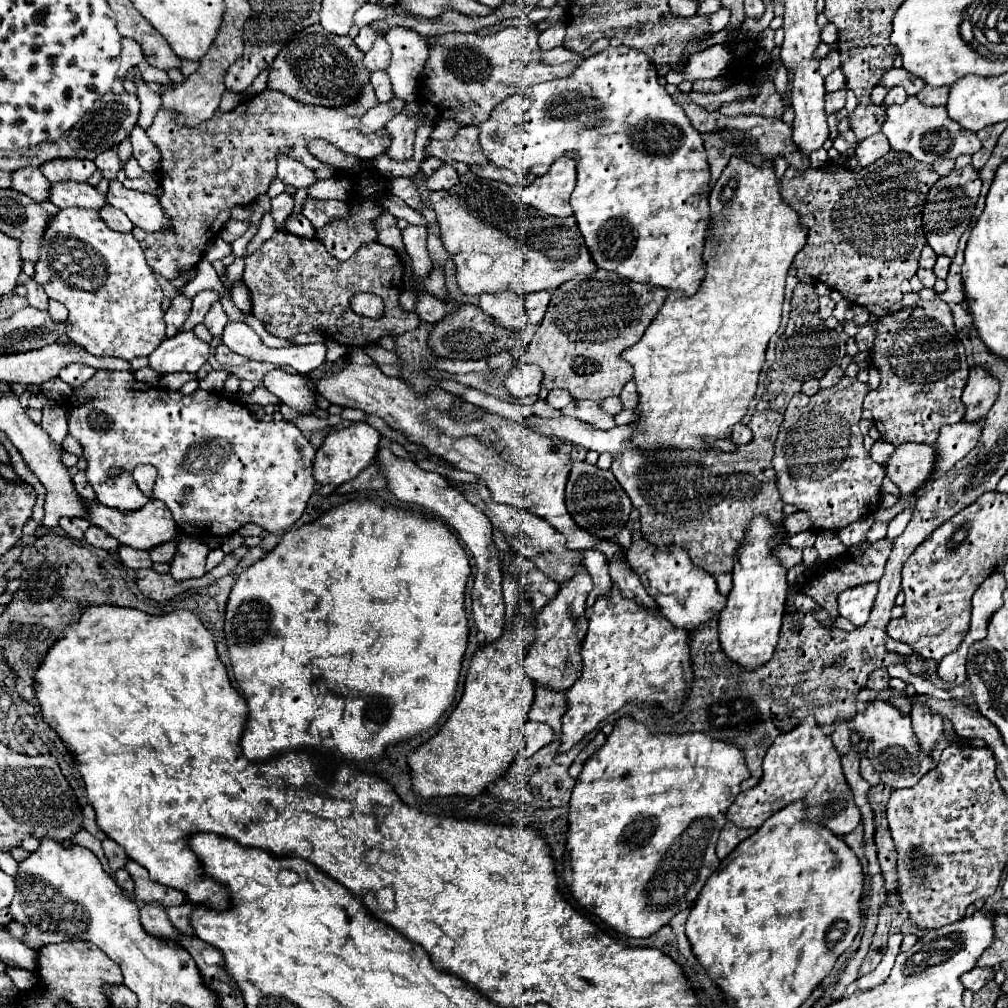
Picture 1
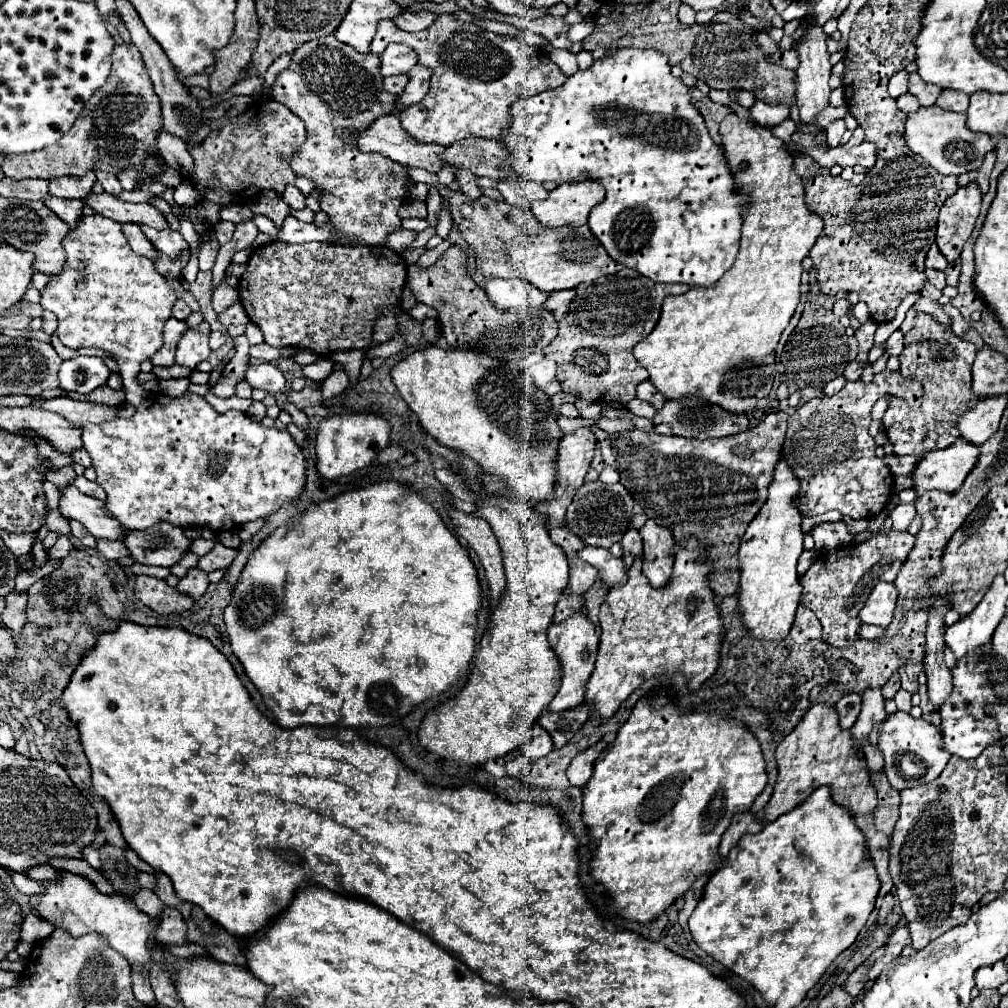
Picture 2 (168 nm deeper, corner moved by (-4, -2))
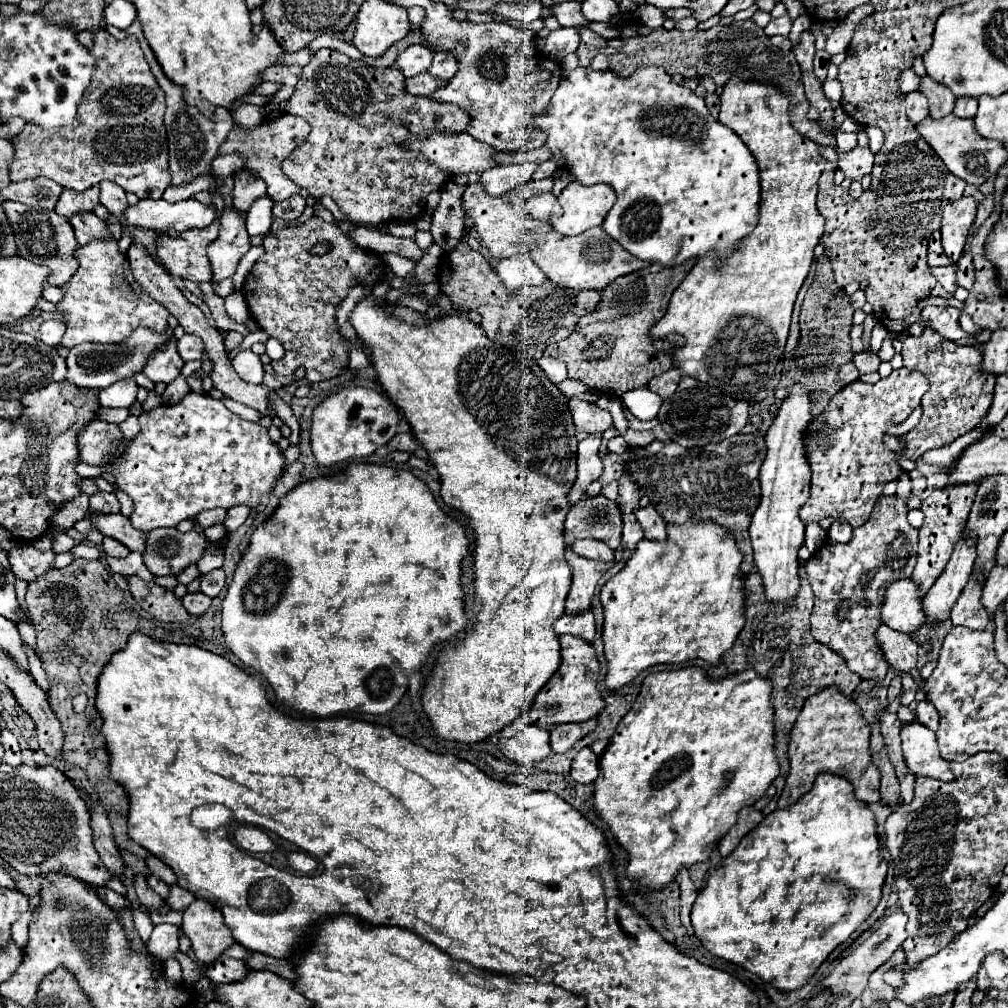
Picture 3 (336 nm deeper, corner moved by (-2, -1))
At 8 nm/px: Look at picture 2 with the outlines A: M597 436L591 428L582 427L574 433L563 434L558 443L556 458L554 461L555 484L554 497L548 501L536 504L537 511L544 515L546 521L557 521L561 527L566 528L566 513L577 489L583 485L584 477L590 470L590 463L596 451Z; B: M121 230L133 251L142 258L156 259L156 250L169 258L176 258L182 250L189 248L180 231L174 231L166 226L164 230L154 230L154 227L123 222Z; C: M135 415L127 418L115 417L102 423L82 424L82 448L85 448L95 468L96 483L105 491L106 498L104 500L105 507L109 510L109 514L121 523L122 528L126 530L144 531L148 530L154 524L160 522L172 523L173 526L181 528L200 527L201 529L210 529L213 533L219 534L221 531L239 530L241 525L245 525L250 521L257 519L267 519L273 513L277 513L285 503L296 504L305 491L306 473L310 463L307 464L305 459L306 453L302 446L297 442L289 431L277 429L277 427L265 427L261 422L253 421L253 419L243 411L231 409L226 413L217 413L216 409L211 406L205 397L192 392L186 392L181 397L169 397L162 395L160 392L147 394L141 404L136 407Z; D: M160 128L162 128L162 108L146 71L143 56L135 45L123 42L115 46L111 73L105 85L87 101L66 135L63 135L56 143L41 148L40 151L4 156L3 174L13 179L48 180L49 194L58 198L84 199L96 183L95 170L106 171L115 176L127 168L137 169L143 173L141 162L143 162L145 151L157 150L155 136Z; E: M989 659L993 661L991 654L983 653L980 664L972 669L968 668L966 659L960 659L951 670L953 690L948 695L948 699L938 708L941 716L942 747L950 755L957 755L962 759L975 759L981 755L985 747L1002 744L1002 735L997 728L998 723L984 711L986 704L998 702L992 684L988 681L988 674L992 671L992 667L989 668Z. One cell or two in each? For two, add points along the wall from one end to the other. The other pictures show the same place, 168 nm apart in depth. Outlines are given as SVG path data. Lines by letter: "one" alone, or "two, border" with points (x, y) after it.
A: one
B: two, border (141, 225), (139, 227), (140, 231), (156, 249)
C: one
D: two, border (93, 172), (89, 170), (80, 177), (63, 175), (52, 177), (48, 180)
E: one

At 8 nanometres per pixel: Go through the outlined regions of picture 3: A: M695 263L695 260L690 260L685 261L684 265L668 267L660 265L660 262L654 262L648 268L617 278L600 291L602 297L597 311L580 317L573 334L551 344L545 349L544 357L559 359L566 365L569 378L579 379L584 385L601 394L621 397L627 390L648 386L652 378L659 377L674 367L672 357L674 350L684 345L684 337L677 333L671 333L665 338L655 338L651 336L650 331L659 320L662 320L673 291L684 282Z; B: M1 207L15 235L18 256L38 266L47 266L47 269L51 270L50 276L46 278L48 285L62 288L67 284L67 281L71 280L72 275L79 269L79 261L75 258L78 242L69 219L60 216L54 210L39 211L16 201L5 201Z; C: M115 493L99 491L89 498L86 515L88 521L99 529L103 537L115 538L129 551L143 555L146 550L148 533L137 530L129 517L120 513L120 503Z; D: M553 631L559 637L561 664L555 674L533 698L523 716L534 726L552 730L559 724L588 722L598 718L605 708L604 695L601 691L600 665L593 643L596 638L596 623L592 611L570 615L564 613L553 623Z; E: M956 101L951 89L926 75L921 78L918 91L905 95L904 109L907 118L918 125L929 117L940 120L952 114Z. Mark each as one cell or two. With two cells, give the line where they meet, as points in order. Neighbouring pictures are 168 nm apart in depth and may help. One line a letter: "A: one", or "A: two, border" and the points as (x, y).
A: one
B: one
C: two, border (119, 513), (103, 513), (87, 514)
D: two, border (559, 637), (564, 633), (577, 635), (592, 645)
E: two, border (918, 91), (927, 99), (931, 116)

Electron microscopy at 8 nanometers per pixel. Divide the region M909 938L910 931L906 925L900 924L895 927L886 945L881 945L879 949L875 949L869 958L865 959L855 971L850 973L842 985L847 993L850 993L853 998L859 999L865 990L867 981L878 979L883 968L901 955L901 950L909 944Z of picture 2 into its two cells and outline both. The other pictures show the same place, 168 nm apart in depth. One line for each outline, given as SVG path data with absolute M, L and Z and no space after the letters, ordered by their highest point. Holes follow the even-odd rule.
M900 924L894 928L891 936L886 943L885 953L876 961L874 966L870 968L867 976L871 981L878 979L883 972L883 968L889 965L893 959L901 955L901 950L909 944L910 931L904 924Z
M881 945L879 949L875 949L875 951L869 955L869 958L865 959L855 971L850 973L848 979L843 983L843 988L845 988L847 993L850 993L853 998L859 999L859 996L864 992L865 985L867 985L867 981L869 981L867 973L869 973L870 968L874 966L876 961L884 955L885 948L886 945Z

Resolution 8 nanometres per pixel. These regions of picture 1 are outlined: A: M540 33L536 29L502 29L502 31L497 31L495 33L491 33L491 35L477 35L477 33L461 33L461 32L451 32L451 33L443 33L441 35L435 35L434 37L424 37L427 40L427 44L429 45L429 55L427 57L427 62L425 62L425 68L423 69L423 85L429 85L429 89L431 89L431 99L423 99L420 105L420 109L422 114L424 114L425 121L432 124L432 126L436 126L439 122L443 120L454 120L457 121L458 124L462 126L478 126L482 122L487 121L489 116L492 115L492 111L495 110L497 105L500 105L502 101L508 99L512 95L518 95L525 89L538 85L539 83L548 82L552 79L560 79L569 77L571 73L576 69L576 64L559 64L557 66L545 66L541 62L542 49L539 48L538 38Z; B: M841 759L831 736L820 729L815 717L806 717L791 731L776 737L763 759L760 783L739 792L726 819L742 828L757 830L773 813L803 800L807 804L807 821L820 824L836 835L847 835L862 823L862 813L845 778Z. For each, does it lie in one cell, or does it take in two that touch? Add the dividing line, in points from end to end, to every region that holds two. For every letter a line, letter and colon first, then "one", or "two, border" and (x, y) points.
A: one
B: one

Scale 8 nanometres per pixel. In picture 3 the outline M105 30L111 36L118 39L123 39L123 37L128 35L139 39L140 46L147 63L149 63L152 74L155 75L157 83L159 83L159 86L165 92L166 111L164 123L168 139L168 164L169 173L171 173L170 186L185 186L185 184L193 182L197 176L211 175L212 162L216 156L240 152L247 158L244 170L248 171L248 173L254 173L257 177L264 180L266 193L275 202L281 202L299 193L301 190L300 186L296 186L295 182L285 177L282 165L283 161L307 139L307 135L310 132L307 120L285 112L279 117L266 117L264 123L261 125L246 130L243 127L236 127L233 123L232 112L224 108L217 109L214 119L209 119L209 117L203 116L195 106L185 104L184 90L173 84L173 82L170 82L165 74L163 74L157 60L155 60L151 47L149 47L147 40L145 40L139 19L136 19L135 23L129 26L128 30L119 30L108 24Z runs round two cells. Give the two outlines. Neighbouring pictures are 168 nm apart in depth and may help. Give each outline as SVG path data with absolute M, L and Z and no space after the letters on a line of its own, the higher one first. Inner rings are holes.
M136 19L135 23L129 26L128 30L119 30L108 24L105 30L107 30L111 36L118 39L123 39L123 37L128 35L135 36L139 39L140 46L144 52L147 63L149 63L152 74L155 75L157 83L159 83L159 86L161 86L163 92L165 92L166 111L164 123L167 129L168 139L168 164L169 173L171 173L170 186L185 186L185 184L193 182L197 176L211 175L213 159L220 155L219 147L221 147L221 143L225 142L227 135L232 128L235 127L232 112L224 108L217 109L214 119L209 119L209 117L203 116L195 106L185 104L184 90L176 84L173 84L173 82L170 82L165 74L163 74L157 60L155 60L151 47L149 47L147 40L145 40L139 19Z
M284 113L279 117L266 117L264 123L253 129L243 129L243 127L233 127L227 135L225 142L219 147L220 154L231 154L240 152L247 158L244 170L248 173L254 173L257 177L264 180L266 193L275 201L281 202L298 194L300 186L285 177L282 170L283 161L299 147L307 135L310 127L307 120L291 113Z

